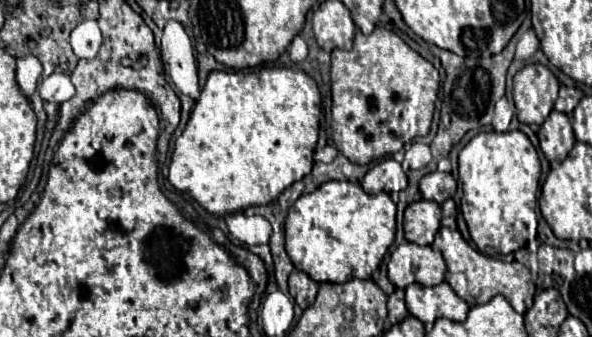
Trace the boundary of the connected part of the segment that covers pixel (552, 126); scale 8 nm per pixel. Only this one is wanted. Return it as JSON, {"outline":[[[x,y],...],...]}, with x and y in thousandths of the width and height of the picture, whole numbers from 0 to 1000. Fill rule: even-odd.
{"outline":[[[932,329],[919,371],[909,389],[912,442],[926,478],[953,478],[956,460],[966,448],[973,412],[966,371],[956,341],[946,329]]]}

